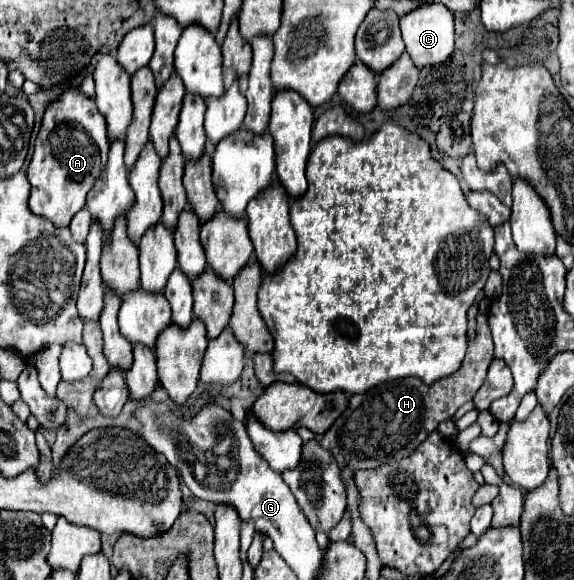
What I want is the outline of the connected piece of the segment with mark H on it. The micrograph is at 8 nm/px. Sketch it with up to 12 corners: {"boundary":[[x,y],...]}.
{"boundary":[[485,314],[449,378],[353,394],[321,446],[339,468],[407,458],[477,394],[493,360]]}

